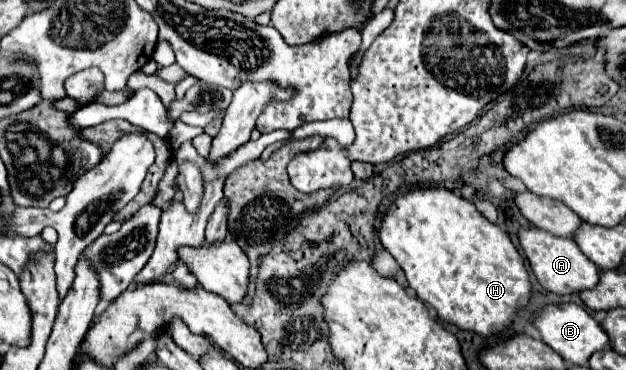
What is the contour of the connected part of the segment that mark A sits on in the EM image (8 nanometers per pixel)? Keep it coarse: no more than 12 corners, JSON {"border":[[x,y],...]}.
{"border":[[536,227],[518,241],[538,283],[558,295],[598,283],[572,239]]}

